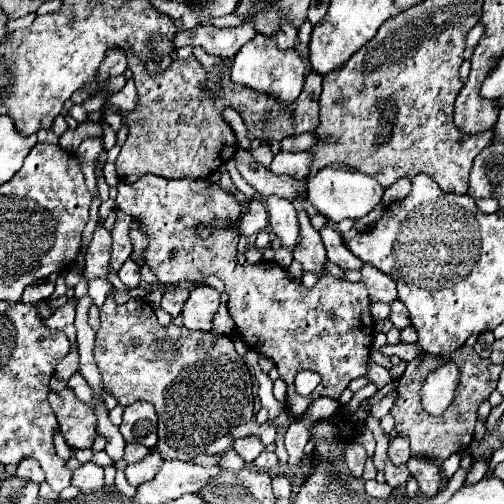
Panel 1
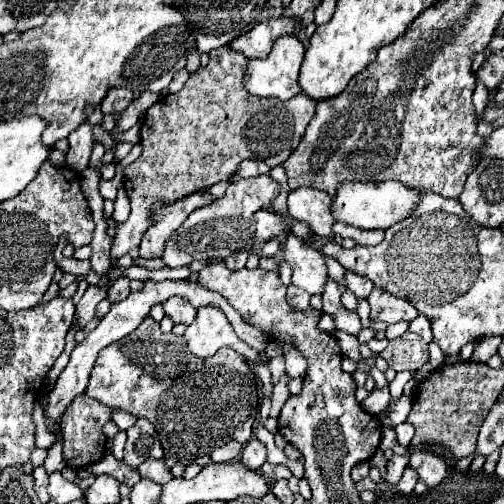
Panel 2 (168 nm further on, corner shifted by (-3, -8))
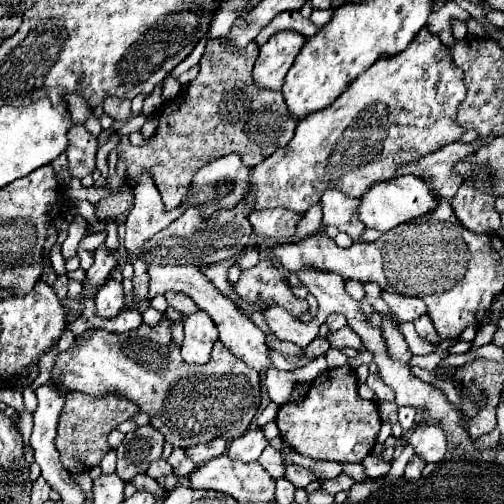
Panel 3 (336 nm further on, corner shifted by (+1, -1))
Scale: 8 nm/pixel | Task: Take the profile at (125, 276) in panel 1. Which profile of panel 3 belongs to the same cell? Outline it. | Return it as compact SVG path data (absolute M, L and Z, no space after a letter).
M106 281L102 289L94 297L96 303L96 315L102 319L114 319L122 307L124 307L124 293L122 293L122 283L118 281Z

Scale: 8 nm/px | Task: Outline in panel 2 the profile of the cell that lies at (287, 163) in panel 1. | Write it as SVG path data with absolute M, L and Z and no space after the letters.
M268 174L232 182L224 198L216 200L216 204L202 206L188 216L188 220L176 230L176 236L168 240L168 248L164 250L162 260L170 268L182 268L194 260L228 258L236 252L250 252L254 246L252 214L260 208L266 208L278 194L280 194L280 184L272 180Z

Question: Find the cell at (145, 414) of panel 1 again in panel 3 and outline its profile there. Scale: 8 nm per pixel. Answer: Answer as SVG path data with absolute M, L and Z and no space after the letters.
M152 425L128 433L116 449L116 475L128 483L134 479L134 475L146 473L150 463L160 459L162 445L164 435Z

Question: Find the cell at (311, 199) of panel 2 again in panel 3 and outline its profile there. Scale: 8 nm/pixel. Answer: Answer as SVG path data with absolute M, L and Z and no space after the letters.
M328 189L322 195L322 209L324 209L324 227L336 225L340 231L348 233L352 241L360 241L360 235L366 231L366 225L358 219L358 205L360 199L348 197L338 189Z

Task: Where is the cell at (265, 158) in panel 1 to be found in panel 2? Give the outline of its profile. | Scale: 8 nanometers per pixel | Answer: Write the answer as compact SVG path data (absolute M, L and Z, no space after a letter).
M244 160L238 168L238 172L230 178L230 182L236 182L240 178L250 178L250 176L260 176L260 174L268 174L270 166L262 160Z

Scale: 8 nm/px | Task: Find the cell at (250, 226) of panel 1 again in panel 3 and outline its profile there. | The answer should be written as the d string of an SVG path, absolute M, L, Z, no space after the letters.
M272 209L268 213L252 213L250 225L256 233L274 239L288 239L296 233L296 225L302 219L302 213L290 209Z

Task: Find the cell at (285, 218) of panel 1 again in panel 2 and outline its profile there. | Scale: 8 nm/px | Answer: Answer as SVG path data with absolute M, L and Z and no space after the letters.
M288 232L288 236L284 238L282 254L284 260L292 266L292 284L304 288L310 294L320 294L324 280L328 278L322 254L292 232Z

